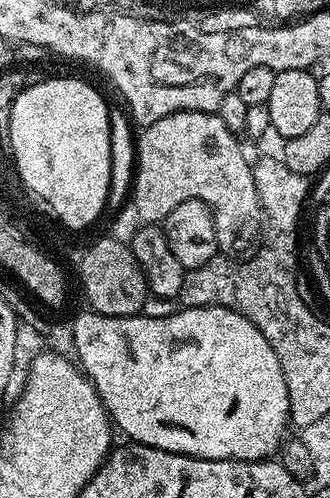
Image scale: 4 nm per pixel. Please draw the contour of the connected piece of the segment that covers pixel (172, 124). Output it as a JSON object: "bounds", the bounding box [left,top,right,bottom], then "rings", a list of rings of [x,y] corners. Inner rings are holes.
{"bounds":[130,110,264,260],"rings":[[[187,110],[186,112],[174,112],[170,116],[162,116],[162,120],[158,120],[154,124],[143,127],[141,136],[138,138],[136,147],[136,164],[134,167],[134,181],[130,191],[130,202],[137,206],[138,213],[143,223],[163,223],[166,216],[170,216],[170,212],[174,212],[174,208],[178,208],[178,204],[182,204],[182,200],[202,200],[210,209],[214,216],[214,228],[218,232],[218,251],[223,257],[234,258],[237,260],[247,260],[260,249],[260,240],[264,229],[264,210],[260,207],[258,200],[258,188],[254,188],[254,176],[252,175],[252,162],[250,158],[244,155],[244,150],[240,147],[237,135],[224,123],[219,113],[207,114],[206,112],[194,112]]]}

